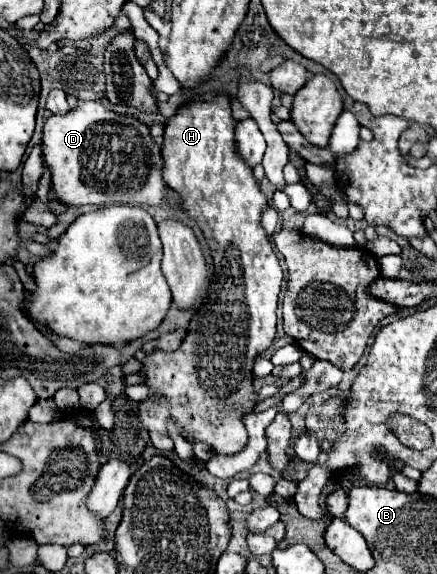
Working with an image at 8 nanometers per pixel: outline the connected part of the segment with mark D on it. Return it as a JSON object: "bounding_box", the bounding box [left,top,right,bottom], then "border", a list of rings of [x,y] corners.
{"bounding_box":[43,101,169,207],"border":[[[79,101],[79,105],[75,109],[69,109],[69,113],[51,115],[45,121],[45,127],[43,127],[43,159],[45,159],[45,165],[51,169],[51,185],[53,185],[53,191],[61,203],[67,203],[67,205],[117,205],[119,203],[119,205],[157,205],[159,207],[159,205],[167,205],[167,201],[169,201],[169,195],[167,195],[169,187],[163,181],[161,147],[153,141],[149,127],[145,123],[137,121],[135,117],[111,121],[109,107],[103,107],[99,101]]]}

